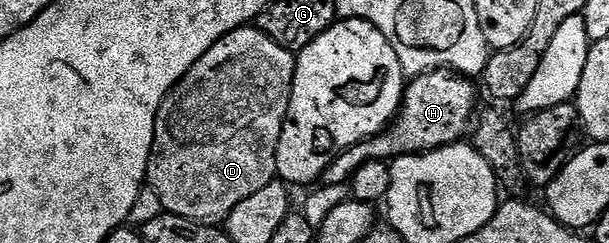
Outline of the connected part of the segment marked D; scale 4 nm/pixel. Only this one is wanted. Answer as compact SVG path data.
M257 25L241 26L238 30L233 30L225 34L196 64L187 74L182 77L178 85L170 91L170 95L162 101L162 107L158 109L156 116L156 132L154 133L154 147L150 153L150 169L148 171L148 185L154 189L156 196L160 196L160 204L167 214L175 214L184 220L202 222L206 226L218 226L225 223L226 217L240 204L240 200L248 200L248 196L260 192L260 188L268 188L268 184L278 178L276 168L276 148L280 144L282 129L290 116L290 101L292 100L292 84L294 83L294 73L296 72L295 51L284 48L276 44L258 29Z

